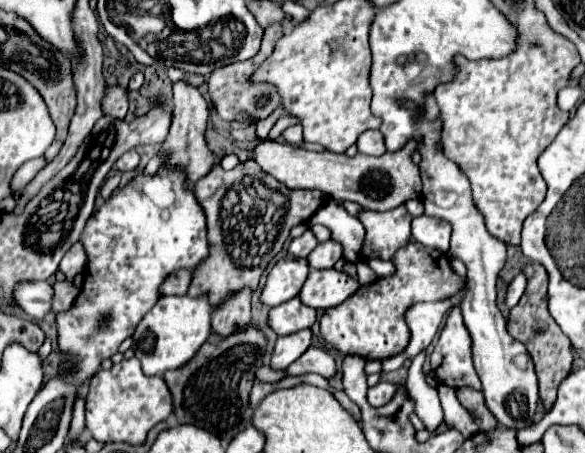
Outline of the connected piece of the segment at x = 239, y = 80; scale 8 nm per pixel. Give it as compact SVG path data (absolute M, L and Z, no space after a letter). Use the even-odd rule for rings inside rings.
M276 24L268 26L266 28L266 40L262 42L262 48L258 52L258 56L254 56L254 60L246 60L242 64L230 64L226 68L218 68L218 72L212 72L208 79L208 94L210 100L216 109L218 115L225 121L232 122L234 121L234 116L238 112L248 112L248 114L255 114L258 120L267 118L277 107L280 105L281 98L278 92L274 92L274 88L270 88L268 84L250 84L250 76L254 72L254 68L258 68L258 64L262 64L262 60L274 50L274 44L278 42L278 38L282 36L282 28L278 28ZM259 95L268 95L270 96L270 101L260 109L256 110L254 106L255 99Z

